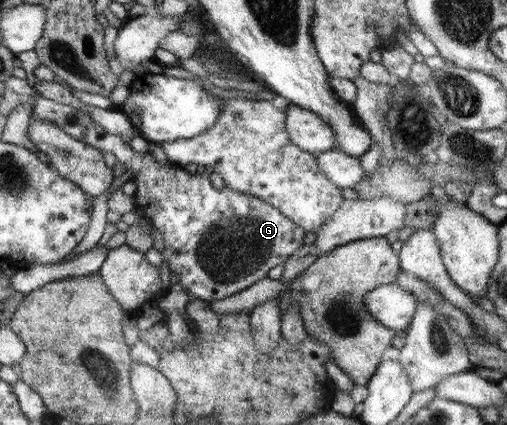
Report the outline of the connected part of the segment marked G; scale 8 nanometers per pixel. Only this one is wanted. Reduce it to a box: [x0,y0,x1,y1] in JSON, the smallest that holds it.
[18,95,306,302]

